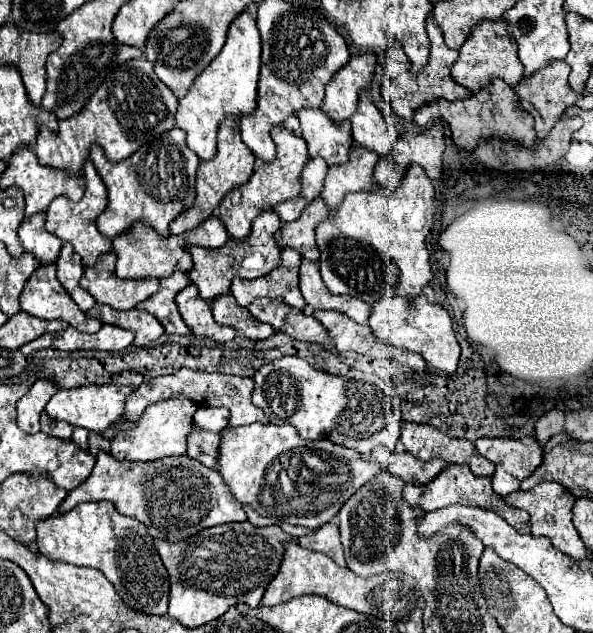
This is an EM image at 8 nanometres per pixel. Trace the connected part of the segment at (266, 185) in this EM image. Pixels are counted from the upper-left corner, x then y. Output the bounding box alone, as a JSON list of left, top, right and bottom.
[218,125,308,239]

